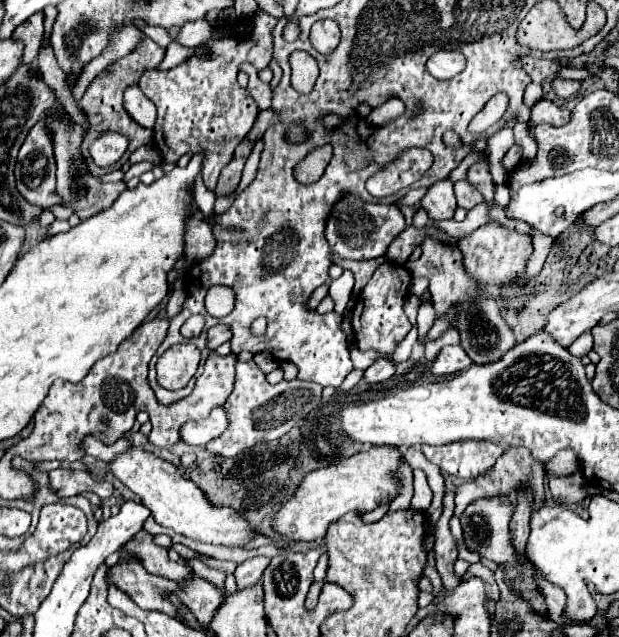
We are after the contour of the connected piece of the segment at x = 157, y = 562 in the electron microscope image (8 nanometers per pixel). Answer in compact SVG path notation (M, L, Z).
M141 530L135 538L131 538L125 546L125 552L129 552L133 558L137 558L147 572L159 574L159 576L169 576L173 580L181 580L187 574L185 562L173 562L167 556L167 550L157 546L153 542L153 536L145 530Z

